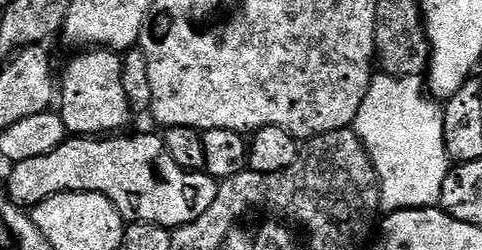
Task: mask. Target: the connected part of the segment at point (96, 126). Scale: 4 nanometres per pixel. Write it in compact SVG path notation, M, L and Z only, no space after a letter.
M101 46L82 50L60 72L60 115L67 133L75 136L101 138L121 133L130 124L132 109L124 94L122 56Z

